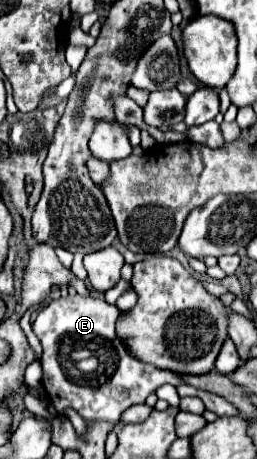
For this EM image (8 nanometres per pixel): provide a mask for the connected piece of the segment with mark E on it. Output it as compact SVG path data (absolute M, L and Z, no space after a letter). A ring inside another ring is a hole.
M66 295L44 305L32 323L32 329L44 349L42 387L46 399L60 415L64 415L66 409L74 409L88 425L96 421L118 423L130 405L144 403L160 385L186 385L186 379L178 373L152 367L128 353L114 331L118 313L116 305L108 305L104 299ZM80 351L90 355L80 359Z

